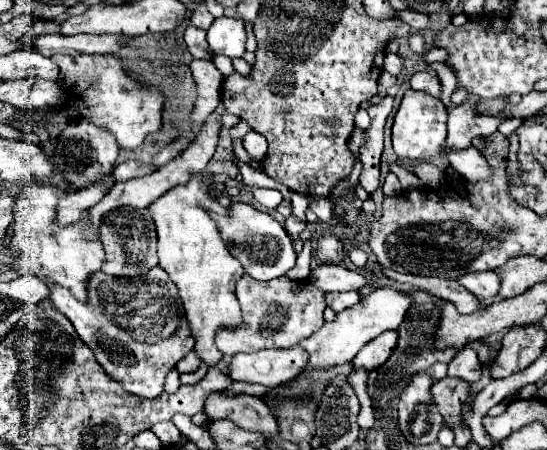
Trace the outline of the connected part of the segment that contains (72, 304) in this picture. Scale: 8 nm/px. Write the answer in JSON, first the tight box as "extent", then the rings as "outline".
{"extent":[46,265,196,397],"outline":[[[160,265],[134,279],[106,277],[106,273],[96,271],[88,279],[86,301],[74,299],[68,289],[56,283],[46,283],[46,287],[50,291],[48,299],[70,319],[80,339],[92,349],[96,361],[132,395],[158,397],[164,391],[166,375],[194,349],[196,341],[184,315],[180,295]]]}

